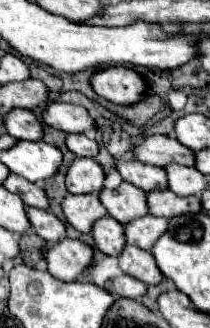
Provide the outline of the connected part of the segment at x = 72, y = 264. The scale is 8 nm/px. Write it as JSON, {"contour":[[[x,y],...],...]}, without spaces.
{"contour":[[[61,239],[55,245],[45,245],[41,249],[43,259],[47,261],[47,269],[55,279],[75,281],[83,277],[83,271],[91,265],[93,249],[81,241]]]}

